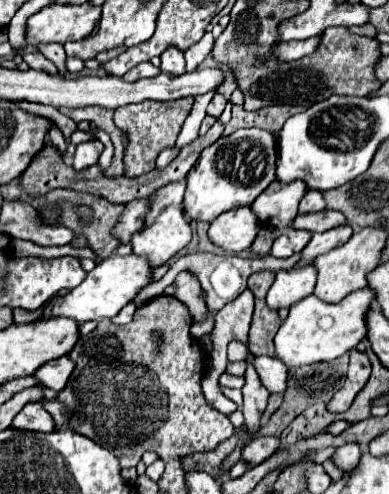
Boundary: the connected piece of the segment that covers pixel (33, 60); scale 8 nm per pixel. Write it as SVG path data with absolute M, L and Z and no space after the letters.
M23 54L23 60L27 62L27 66L29 68L33 68L33 70L43 70L43 72L51 72L51 74L55 74L57 72L57 68L55 68L55 64L51 62L51 60L47 60L43 54Z

